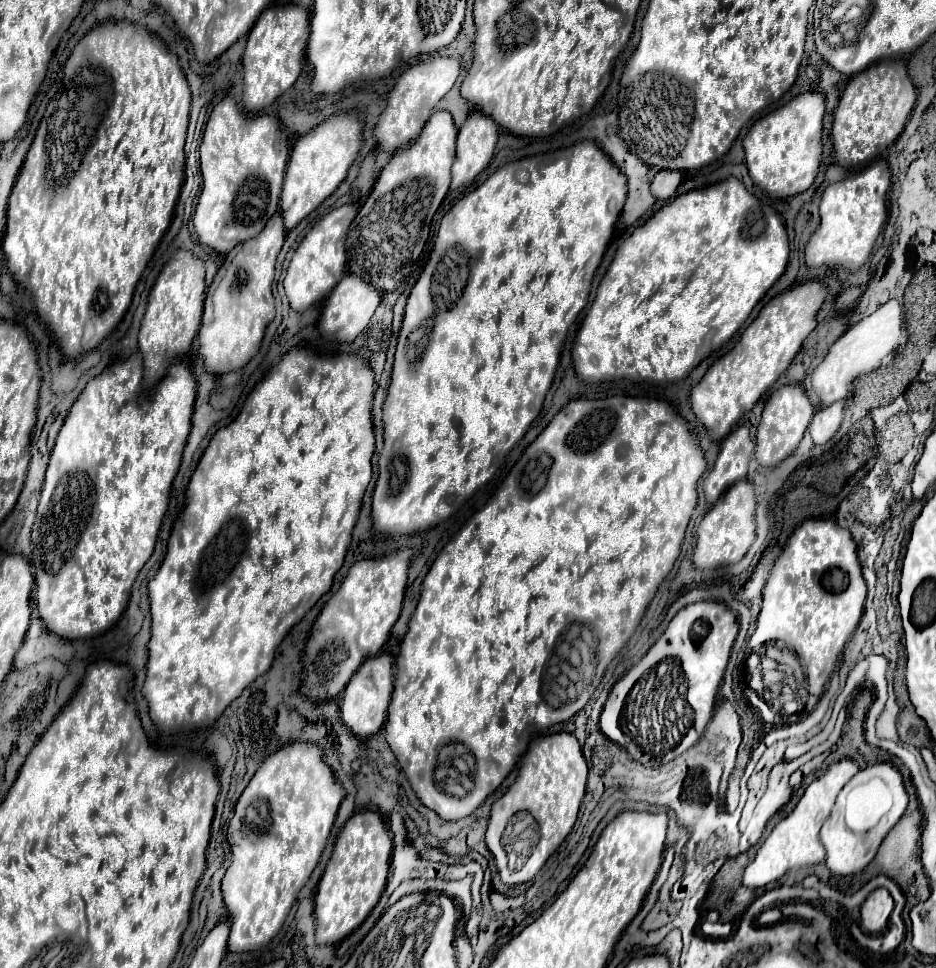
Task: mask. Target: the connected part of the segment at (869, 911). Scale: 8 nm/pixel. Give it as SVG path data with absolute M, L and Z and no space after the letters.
M886 889L872 891L860 909L862 929L868 933L880 933L882 929L886 929L892 909L894 909L894 899Z

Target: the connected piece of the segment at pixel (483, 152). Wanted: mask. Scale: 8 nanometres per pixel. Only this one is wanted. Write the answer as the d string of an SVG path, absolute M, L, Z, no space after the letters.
M480 111L470 113L458 131L458 151L452 165L452 187L458 189L472 183L480 171L486 169L494 155L498 141L498 125Z

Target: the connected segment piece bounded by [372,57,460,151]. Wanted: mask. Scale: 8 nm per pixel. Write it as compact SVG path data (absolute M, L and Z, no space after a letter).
M434 57L430 61L424 61L424 63L418 63L410 69L406 69L398 77L394 89L388 93L386 109L380 113L378 123L372 129L372 133L376 137L376 145L382 151L394 151L398 147L404 147L404 145L412 143L420 135L424 123L434 113L436 103L456 83L458 73L460 73L460 63L456 59L450 59L450 57Z

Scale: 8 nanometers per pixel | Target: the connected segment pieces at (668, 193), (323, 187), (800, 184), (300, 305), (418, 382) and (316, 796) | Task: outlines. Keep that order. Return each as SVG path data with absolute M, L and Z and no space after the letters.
M658 171L650 185L650 191L656 199L670 199L676 193L680 181L682 181L680 171Z
M338 113L300 137L290 153L280 209L286 229L294 229L308 213L312 213L334 189L344 181L348 167L362 147L362 119L356 113Z
M804 93L776 109L774 113L758 119L748 135L744 137L746 165L752 181L776 199L786 199L806 191L818 173L822 157L822 117L824 117L824 95Z
M342 205L322 217L302 239L298 249L294 251L286 277L284 277L284 291L290 299L290 307L294 311L306 311L316 301L322 301L330 295L334 285L346 275L346 233L350 223L358 213L356 205Z
M582 141L567 148L541 153L500 167L478 189L462 197L444 215L430 259L408 297L404 323L396 347L394 369L388 385L388 395L382 405L384 447L378 461L380 477L376 481L372 495L372 535L398 537L436 527L438 523L454 514L458 505L462 503L462 495L466 495L466 499L494 477L498 467L504 463L508 451L526 435L528 427L538 417L544 397L552 385L560 361L560 347L566 339L568 327L576 321L576 317L588 303L592 277L602 261L602 255L612 237L624 201L626 201L626 177L618 171L612 159L594 141Z
M312 743L280 747L258 767L228 827L232 861L222 877L230 917L228 951L262 949L282 929L300 889L320 861L344 795L332 769L322 761L322 749Z

